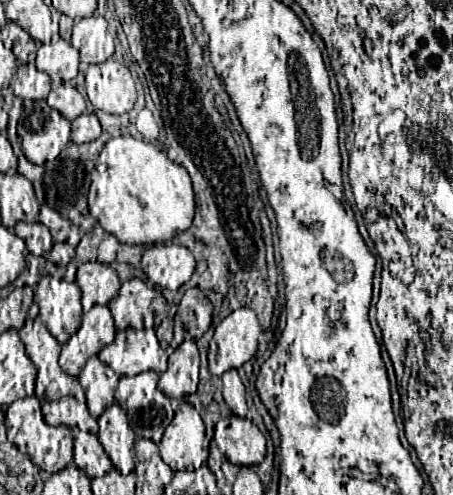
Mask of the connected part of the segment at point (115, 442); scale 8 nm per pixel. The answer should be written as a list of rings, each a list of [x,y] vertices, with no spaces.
[[[112,404],[104,410],[104,414],[98,418],[100,432],[98,440],[104,446],[106,454],[110,456],[112,464],[118,472],[130,474],[134,470],[134,432],[128,426],[128,418],[122,412],[118,404]]]

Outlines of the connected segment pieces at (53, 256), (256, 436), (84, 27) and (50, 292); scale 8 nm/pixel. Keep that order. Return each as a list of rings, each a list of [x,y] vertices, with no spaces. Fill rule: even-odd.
[[[54,242],[52,249],[46,254],[46,258],[58,265],[66,266],[75,256],[76,246],[68,242]]]
[[[234,414],[216,424],[214,440],[222,454],[236,466],[254,466],[266,456],[264,434],[250,420]]]
[[[102,16],[78,20],[72,32],[72,46],[86,64],[106,62],[114,54],[114,38],[108,32],[108,22]]]
[[[42,276],[34,292],[39,317],[50,334],[64,344],[82,322],[81,290],[76,282]]]

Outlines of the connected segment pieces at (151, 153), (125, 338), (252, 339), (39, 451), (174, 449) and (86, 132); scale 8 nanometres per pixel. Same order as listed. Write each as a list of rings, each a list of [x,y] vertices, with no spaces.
[[[126,134],[104,144],[90,184],[88,206],[100,226],[122,244],[154,244],[172,240],[190,228],[194,218],[194,192],[184,166],[168,160],[154,144]]]
[[[154,328],[116,332],[116,340],[102,348],[98,358],[118,376],[136,376],[146,370],[162,374],[168,360],[166,352],[158,344]]]
[[[238,308],[216,326],[208,348],[208,370],[222,376],[230,368],[240,368],[258,348],[260,324],[250,308]]]
[[[36,396],[22,398],[22,400],[10,404],[10,408],[6,412],[6,428],[8,428],[8,440],[14,444],[16,444],[16,434],[22,432],[22,436],[26,438],[26,454],[40,470],[54,474],[72,464],[72,430],[68,426],[46,424]]]
[[[184,402],[160,440],[162,460],[174,472],[200,468],[209,457],[210,440],[205,438],[205,425],[200,414],[192,404]]]
[[[82,114],[76,120],[72,120],[72,134],[70,140],[74,144],[84,144],[84,142],[92,142],[100,136],[100,122],[94,114]]]

